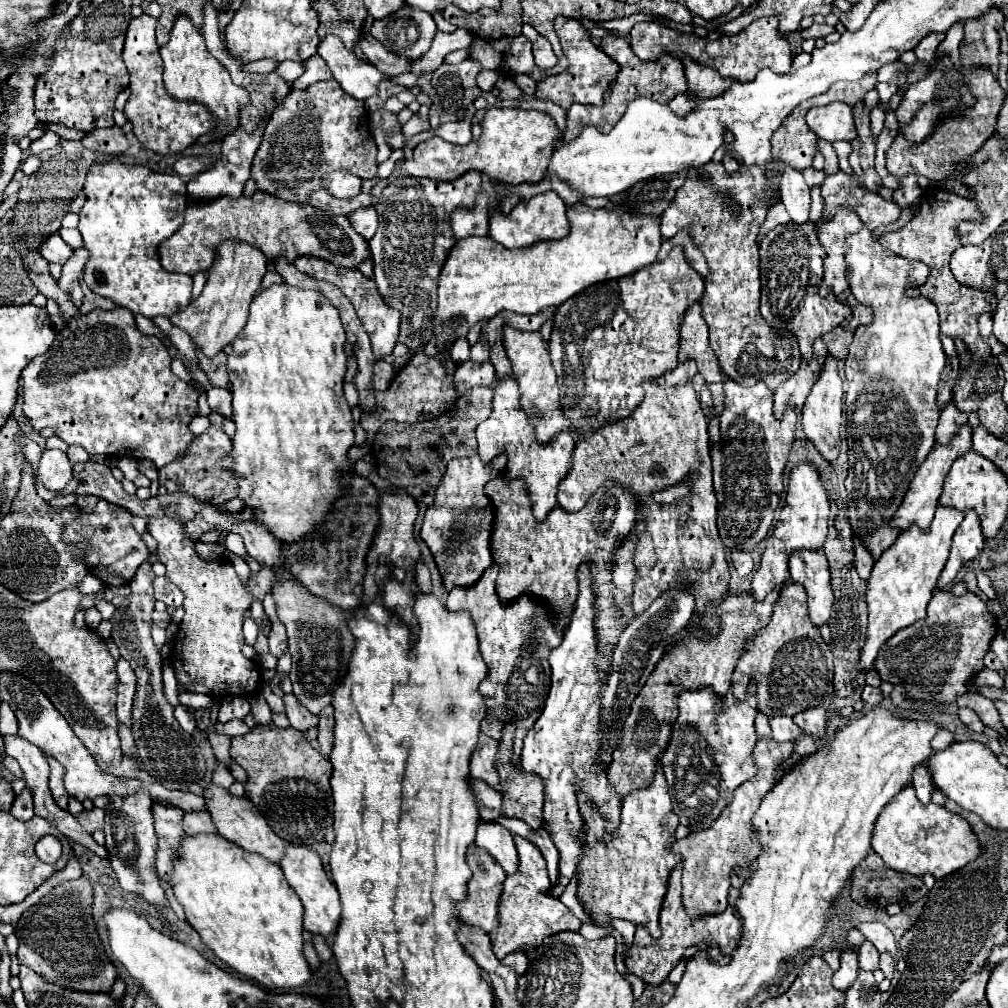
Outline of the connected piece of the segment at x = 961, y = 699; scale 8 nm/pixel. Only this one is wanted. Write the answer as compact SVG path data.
M966 692L966 694L958 694L958 696L956 696L956 704L958 704L958 706L968 706L968 708L972 708L972 710L980 716L980 720L982 720L986 726L990 726L990 728L998 730L1002 736L1006 736L1006 728L1000 724L998 710L994 708L994 702L992 702L992 700L980 696L980 694L976 694L976 692L972 692L972 694Z

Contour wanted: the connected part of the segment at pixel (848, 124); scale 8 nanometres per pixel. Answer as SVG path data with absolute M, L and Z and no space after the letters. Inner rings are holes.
M832 102L828 106L810 108L806 114L806 124L818 138L824 138L828 142L856 138L852 106L844 102Z

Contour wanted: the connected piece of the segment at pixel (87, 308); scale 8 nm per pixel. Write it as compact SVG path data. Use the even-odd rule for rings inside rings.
M81 280L80 282L84 298L82 306L79 308L82 314L88 314L94 310L94 308L102 308L102 310L112 310L116 307L116 304L109 298L102 297L90 290L88 286Z

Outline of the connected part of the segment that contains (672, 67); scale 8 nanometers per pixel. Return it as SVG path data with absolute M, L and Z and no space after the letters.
M614 34L604 36L602 42L600 42L600 48L612 60L616 60L620 64L620 72L618 72L616 80L612 82L612 88L610 88L610 92L608 92L602 106L586 106L586 104L572 104L570 106L570 110L566 114L566 132L562 136L564 142L574 140L582 132L582 128L588 126L588 124L594 124L600 132L608 132L622 118L628 102L638 98L638 96L646 96L646 98L652 98L660 104L668 104L668 100L672 100L676 94L684 94L688 90L686 88L686 78L684 78L684 66L672 54L662 54L662 58L658 58L658 62L642 62L630 50L628 40L624 40L620 36L614 36Z

